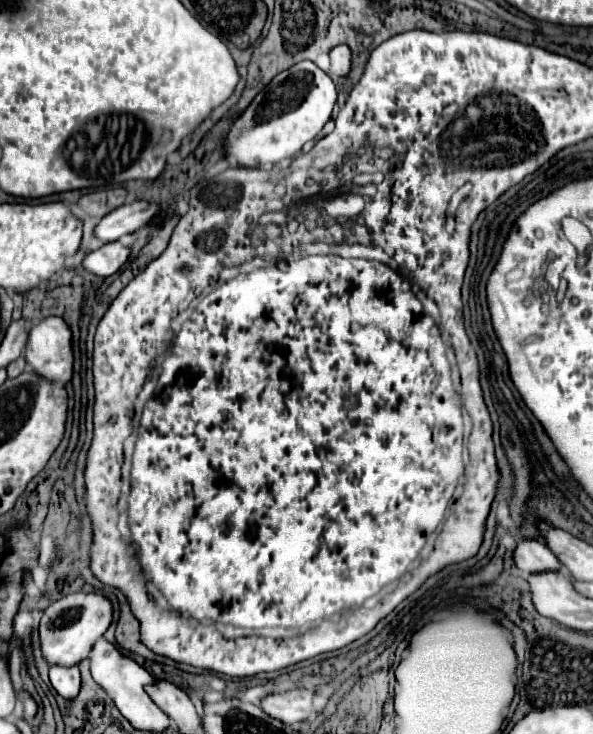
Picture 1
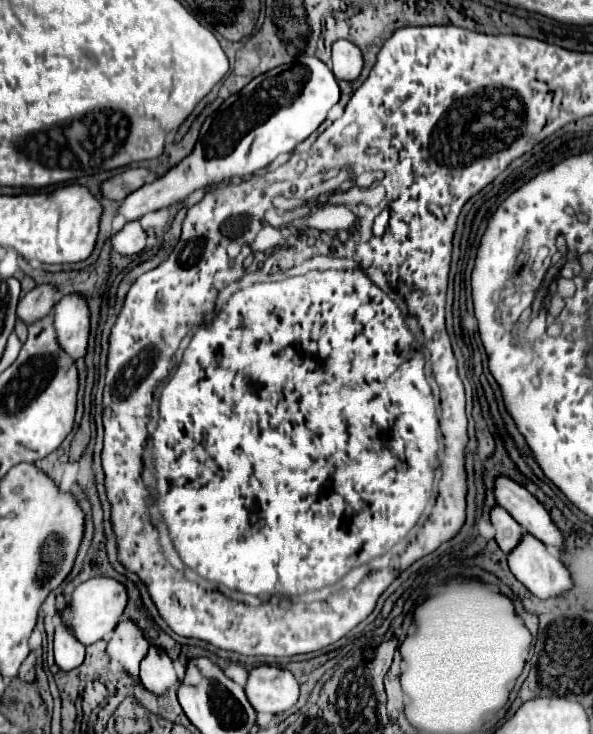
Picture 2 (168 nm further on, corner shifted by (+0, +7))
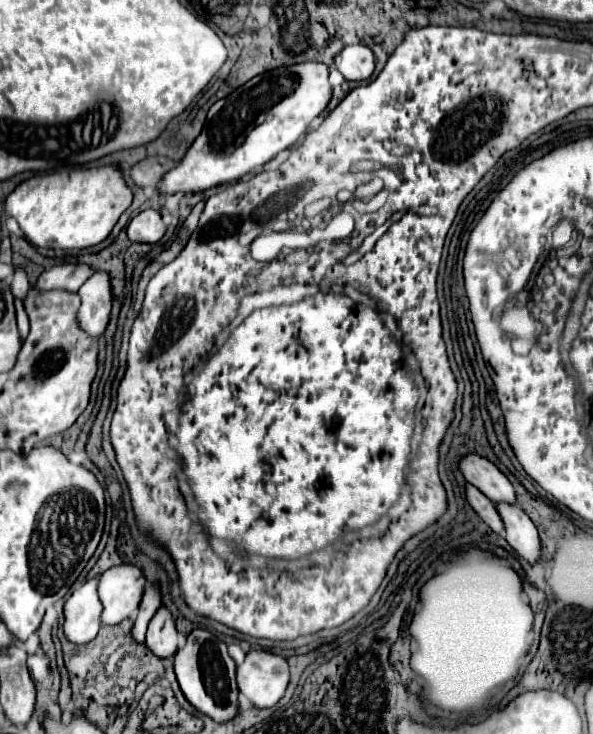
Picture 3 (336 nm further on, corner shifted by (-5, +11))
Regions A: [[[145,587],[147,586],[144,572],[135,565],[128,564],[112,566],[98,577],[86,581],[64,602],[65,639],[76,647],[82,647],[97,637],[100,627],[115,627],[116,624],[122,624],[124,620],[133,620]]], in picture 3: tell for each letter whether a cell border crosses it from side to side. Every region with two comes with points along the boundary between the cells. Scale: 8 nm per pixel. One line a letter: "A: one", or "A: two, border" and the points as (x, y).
A: two, border (98, 577), (97, 596), (101, 604), (99, 622), (102, 626)

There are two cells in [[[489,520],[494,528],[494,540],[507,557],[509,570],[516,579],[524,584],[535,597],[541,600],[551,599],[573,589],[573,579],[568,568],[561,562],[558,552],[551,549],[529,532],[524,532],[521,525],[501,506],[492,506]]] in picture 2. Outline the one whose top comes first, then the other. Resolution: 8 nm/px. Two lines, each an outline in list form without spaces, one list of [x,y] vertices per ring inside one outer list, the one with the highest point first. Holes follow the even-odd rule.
[[[492,506],[489,514],[489,520],[495,531],[493,539],[496,540],[500,550],[507,555],[521,543],[521,536],[524,535],[523,528],[501,506]]]
[[[524,532],[521,543],[517,544],[517,547],[513,548],[507,556],[510,572],[538,599],[551,599],[573,589],[573,579],[570,577],[568,568],[561,562],[558,552],[535,536],[531,536],[529,532]]]

